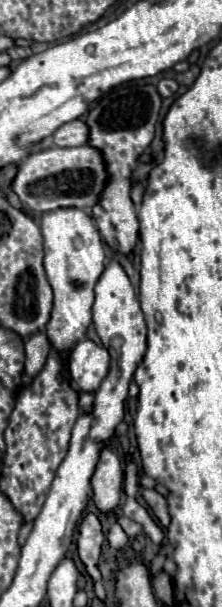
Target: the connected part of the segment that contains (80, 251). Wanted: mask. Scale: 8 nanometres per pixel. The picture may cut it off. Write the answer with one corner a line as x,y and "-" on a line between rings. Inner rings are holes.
62,207
42,213
40,231
44,247
44,269
54,289
54,309
46,327
46,335
54,349
58,349
62,355
68,355
70,347
86,337
86,329
92,321
94,287
106,269
106,253
92,217
78,207

